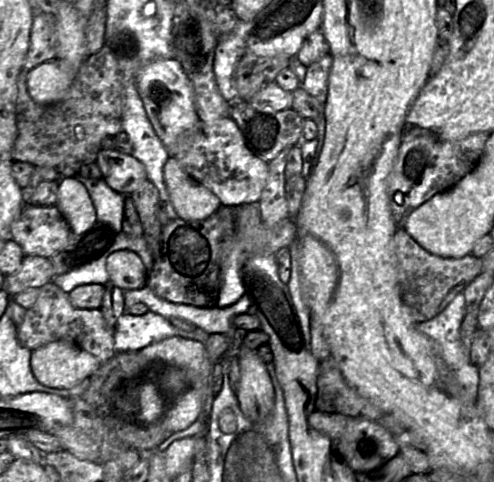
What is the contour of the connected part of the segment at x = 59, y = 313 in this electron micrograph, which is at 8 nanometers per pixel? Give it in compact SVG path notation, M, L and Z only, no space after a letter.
M53 282L39 289L35 303L25 311L22 323L16 327L16 333L19 342L31 351L57 340L68 340L93 355L100 363L115 354L112 329L106 326L101 312L98 309L74 308L68 293Z

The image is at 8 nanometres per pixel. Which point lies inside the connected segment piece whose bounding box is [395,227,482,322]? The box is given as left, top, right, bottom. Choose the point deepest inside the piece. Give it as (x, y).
(428, 282)

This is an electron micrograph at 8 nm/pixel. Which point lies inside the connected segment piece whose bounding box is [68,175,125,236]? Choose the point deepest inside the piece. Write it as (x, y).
(109, 205)

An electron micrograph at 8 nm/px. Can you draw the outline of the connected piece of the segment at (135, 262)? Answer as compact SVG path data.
M128 250L112 253L106 260L109 284L128 291L145 287L147 270L140 257Z

